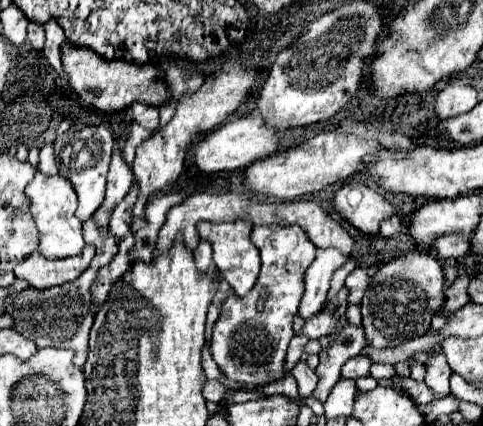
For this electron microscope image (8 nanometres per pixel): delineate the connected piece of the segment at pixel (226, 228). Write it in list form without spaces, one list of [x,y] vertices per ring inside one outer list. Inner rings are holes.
[[[244,220],[222,222],[222,224],[214,224],[214,222],[198,224],[200,238],[208,240],[212,244],[214,264],[218,266],[222,278],[228,280],[228,284],[234,288],[236,296],[246,296],[252,290],[252,286],[256,284],[256,278],[260,272],[260,254],[258,254],[258,248],[250,240],[250,232],[252,232],[252,224],[244,222]]]

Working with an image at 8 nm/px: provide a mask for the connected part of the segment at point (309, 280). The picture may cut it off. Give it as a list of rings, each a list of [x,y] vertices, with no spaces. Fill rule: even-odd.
[[[334,248],[316,250],[314,262],[306,270],[306,286],[304,286],[302,306],[300,306],[300,316],[304,320],[308,320],[310,316],[314,316],[324,308],[332,274],[348,260],[352,260],[352,254],[342,254],[340,250]]]

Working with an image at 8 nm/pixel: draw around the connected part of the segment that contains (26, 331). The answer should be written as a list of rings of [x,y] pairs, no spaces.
[[[94,220],[84,222],[84,240],[86,244],[96,246],[96,256],[92,258],[92,264],[74,282],[52,286],[50,290],[38,290],[30,286],[22,290],[22,294],[14,294],[6,298],[6,316],[12,316],[16,320],[14,330],[18,334],[24,334],[24,338],[30,338],[32,342],[36,342],[36,346],[72,348],[76,352],[76,358],[74,358],[76,366],[84,366],[88,356],[88,332],[94,322],[94,300],[92,300],[90,288],[96,280],[98,268],[108,264],[118,252],[116,240],[110,234],[110,230],[98,230]]]

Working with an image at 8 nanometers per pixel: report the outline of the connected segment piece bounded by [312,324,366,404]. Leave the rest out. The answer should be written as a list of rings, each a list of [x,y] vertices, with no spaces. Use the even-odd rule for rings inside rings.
[[[346,324],[334,336],[330,336],[328,350],[324,354],[320,354],[320,364],[316,368],[316,374],[320,376],[320,382],[318,382],[316,390],[312,392],[312,398],[320,400],[324,404],[332,386],[340,378],[342,366],[350,358],[358,356],[364,346],[366,346],[364,330],[356,328],[356,326],[350,326],[350,324]]]

